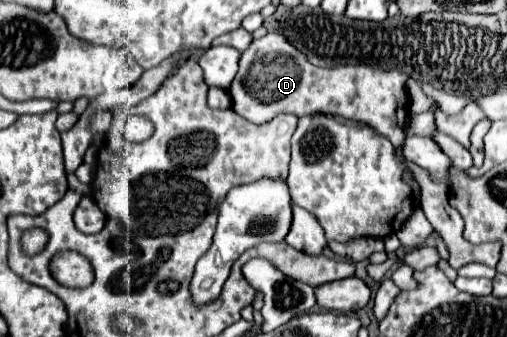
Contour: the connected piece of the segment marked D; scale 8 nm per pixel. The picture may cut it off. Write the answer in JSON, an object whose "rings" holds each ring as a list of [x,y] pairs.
{"rings":[[[272,32],[254,40],[252,46],[242,52],[240,70],[230,86],[230,96],[234,112],[252,124],[264,124],[278,114],[294,114],[298,118],[316,112],[334,114],[368,124],[398,148],[406,136],[404,124],[410,106],[406,96],[406,80],[406,74],[396,70],[384,72],[372,66],[318,68],[310,64],[308,58],[282,34]]]}

